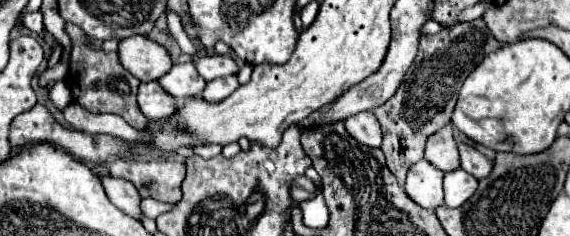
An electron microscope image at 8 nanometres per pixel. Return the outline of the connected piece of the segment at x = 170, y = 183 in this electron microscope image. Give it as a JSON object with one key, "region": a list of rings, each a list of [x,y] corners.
{"region":[[[118,159],[110,165],[112,177],[122,177],[134,183],[142,197],[152,197],[164,203],[178,203],[182,199],[180,183],[186,167],[178,161],[132,161]]]}

